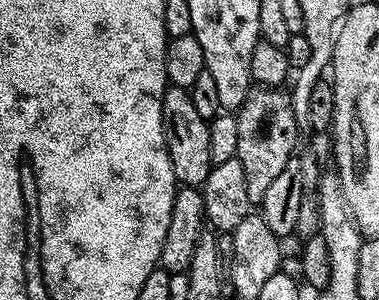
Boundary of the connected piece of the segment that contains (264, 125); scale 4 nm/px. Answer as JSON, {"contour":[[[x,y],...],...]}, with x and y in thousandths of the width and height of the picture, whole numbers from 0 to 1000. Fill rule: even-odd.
{"contour":[[[665,290],[662,310],[625,367],[625,520],[636,553],[646,553],[646,620],[657,630],[665,683],[691,683],[699,633],[731,597],[731,580],[752,567],[778,510],[778,477],[794,430],[768,350],[765,303],[747,293]]]}

